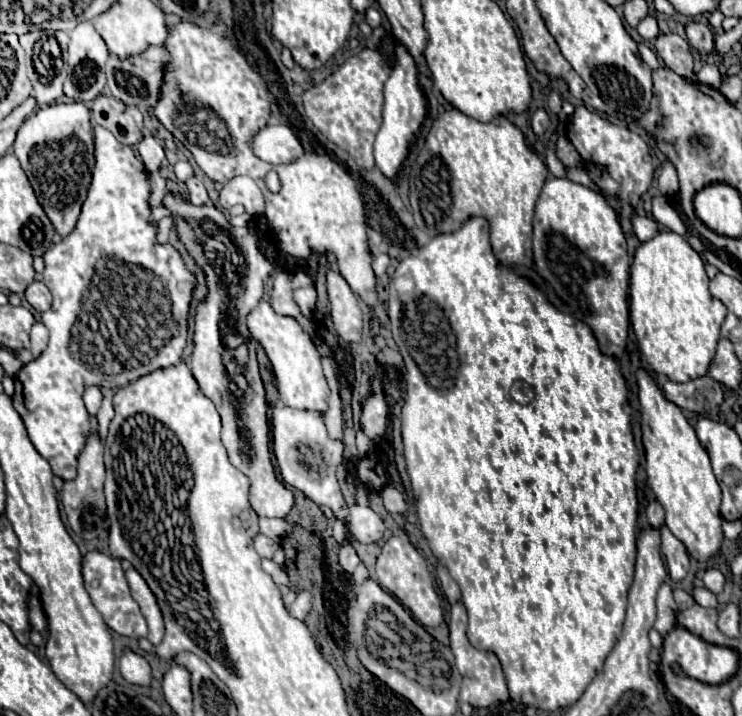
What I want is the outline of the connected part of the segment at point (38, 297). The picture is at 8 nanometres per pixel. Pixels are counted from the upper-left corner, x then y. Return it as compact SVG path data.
M33 281L33 283L25 289L25 297L27 297L27 301L31 303L31 307L33 307L35 311L39 311L39 313L49 309L51 293L49 293L49 289L45 287L45 283L41 283L41 281Z

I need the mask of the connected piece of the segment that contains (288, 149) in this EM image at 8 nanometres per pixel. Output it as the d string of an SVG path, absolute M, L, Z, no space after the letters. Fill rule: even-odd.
M267 125L253 137L253 151L259 159L271 165L283 165L299 159L303 155L303 147L287 125Z

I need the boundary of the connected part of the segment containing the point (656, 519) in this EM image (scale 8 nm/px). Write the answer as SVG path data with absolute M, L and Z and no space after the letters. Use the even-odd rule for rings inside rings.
M651 501L647 505L647 519L649 519L651 527L655 527L655 529L659 529L665 523L665 511L657 501Z

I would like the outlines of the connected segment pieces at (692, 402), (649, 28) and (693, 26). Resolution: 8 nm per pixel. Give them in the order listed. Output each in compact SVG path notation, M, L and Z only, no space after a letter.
M711 377L693 379L687 383L665 381L661 389L667 401L675 403L681 409L695 411L695 413L705 413L723 403L723 389Z
M647 15L645 19L641 19L641 21L639 21L639 25L637 25L637 33L639 33L643 39L653 41L653 39L659 35L657 19L655 19L655 17L651 17L651 15Z
M691 21L685 25L685 31L687 31L687 39L695 51L705 53L705 55L713 51L713 33L707 25Z

